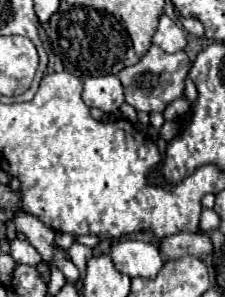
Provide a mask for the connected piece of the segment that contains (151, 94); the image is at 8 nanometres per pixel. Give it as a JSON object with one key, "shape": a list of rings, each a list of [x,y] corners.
{"shape":[[[150,45],[146,55],[130,67],[124,67],[118,75],[126,91],[126,103],[130,103],[136,111],[164,111],[170,101],[184,93],[184,77],[190,71],[190,61],[184,51],[164,53],[158,45]]]}

